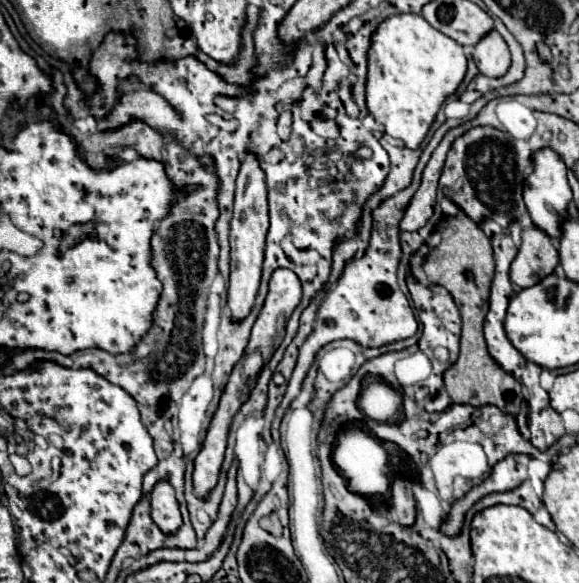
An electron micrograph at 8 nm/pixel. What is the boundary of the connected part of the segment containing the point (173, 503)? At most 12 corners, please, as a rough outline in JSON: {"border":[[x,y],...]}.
{"border":[[169,481],[151,491],[151,519],[163,533],[181,527]]}

